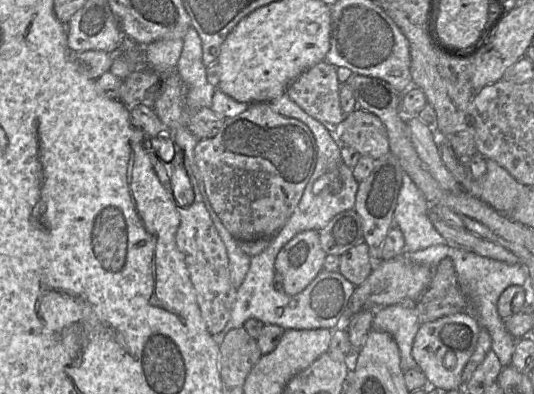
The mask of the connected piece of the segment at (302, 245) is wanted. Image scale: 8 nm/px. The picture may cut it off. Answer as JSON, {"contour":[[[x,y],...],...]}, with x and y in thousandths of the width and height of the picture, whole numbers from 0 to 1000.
{"contour":[[[573,584],[554,594],[515,657],[515,693],[528,703],[528,736],[543,751],[566,741],[605,685],[610,652],[597,586]]]}

